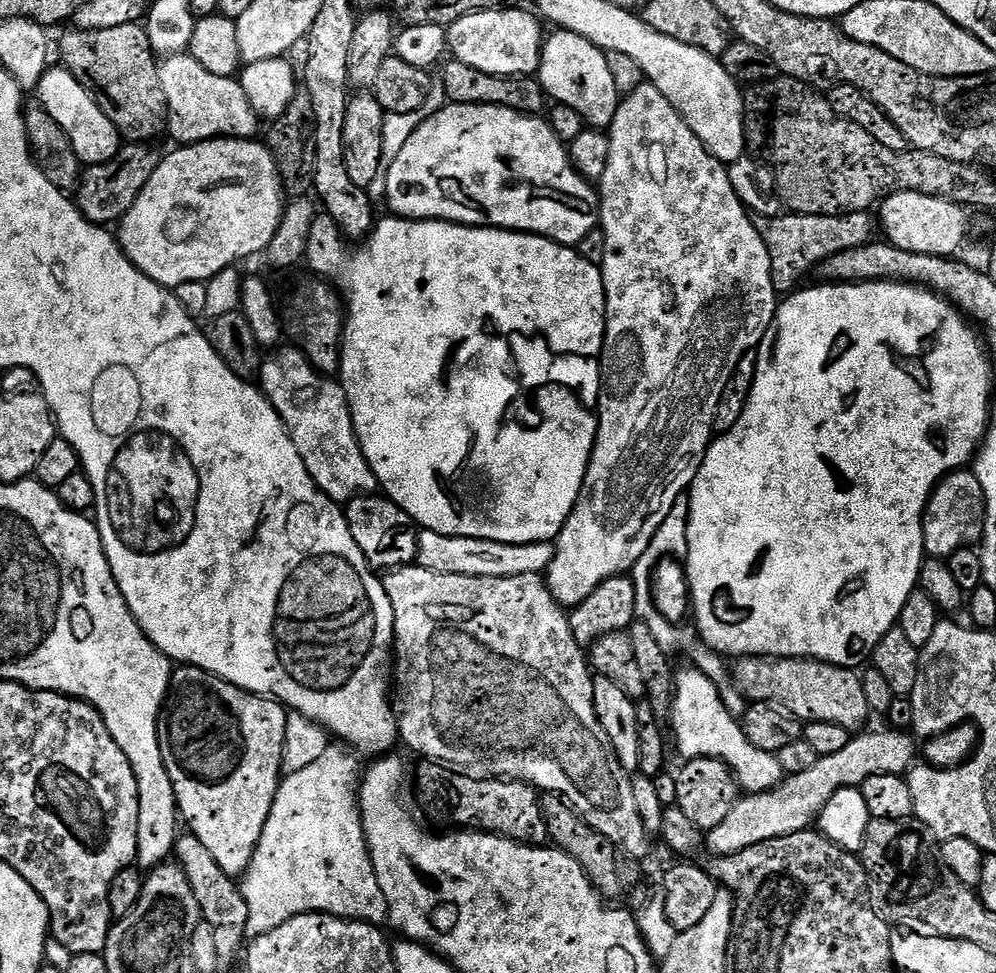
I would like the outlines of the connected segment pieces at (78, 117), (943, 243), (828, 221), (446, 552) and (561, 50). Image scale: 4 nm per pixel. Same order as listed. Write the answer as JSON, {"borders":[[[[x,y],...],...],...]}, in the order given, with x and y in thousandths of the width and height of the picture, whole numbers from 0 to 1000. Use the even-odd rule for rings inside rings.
{"borders":[[[[63,68],[49,69],[40,81],[40,86],[34,91],[41,109],[66,134],[66,142],[70,142],[70,150],[74,150],[74,158],[79,162],[81,170],[91,171],[105,169],[117,160],[122,151],[120,135],[102,117],[102,109],[98,109],[95,101],[70,76]]],[[[903,197],[887,207],[882,217],[883,233],[884,230],[888,233],[887,246],[902,257],[914,257],[918,261],[959,264],[972,238],[973,219],[965,211],[930,199]]],[[[855,218],[851,222],[801,222],[798,220],[784,220],[781,222],[759,222],[759,235],[761,236],[761,240],[765,245],[765,249],[769,253],[769,257],[773,261],[773,273],[775,274],[775,289],[777,290],[777,294],[779,295],[780,301],[783,302],[791,302],[796,298],[802,297],[804,295],[805,289],[803,287],[806,286],[807,283],[814,281],[819,276],[825,269],[829,269],[833,265],[837,265],[841,261],[845,261],[849,257],[853,257],[854,255],[860,255],[861,253],[869,253],[870,251],[877,250],[878,243],[876,243],[876,230],[878,234],[878,226],[871,218]]],[[[422,547],[420,569],[421,583],[444,590],[461,592],[519,592],[520,590],[549,589],[558,564],[553,558],[505,559],[480,553],[445,551],[439,547]]],[[[558,31],[555,34],[555,37],[553,34],[547,40],[540,75],[541,84],[547,96],[557,106],[580,113],[587,128],[603,134],[613,133],[624,98],[617,90],[606,52],[575,33]]]]}

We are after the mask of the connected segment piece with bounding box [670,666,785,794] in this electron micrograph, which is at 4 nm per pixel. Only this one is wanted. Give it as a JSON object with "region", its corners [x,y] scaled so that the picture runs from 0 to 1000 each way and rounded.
{"region":[[[696,684],[688,686],[679,691],[679,713],[675,717],[673,729],[673,737],[675,736],[675,752],[673,748],[673,754],[674,757],[676,754],[679,758],[679,769],[687,776],[686,780],[693,782],[708,777],[709,779],[724,781],[726,785],[730,785],[739,794],[739,805],[751,816],[771,814],[774,810],[779,810],[783,806],[783,803],[788,801],[785,787],[781,787],[779,774],[761,771],[761,767],[757,767],[752,763],[747,753],[744,741],[740,737],[735,736],[729,726],[726,725],[721,705],[709,693],[703,692]]]}

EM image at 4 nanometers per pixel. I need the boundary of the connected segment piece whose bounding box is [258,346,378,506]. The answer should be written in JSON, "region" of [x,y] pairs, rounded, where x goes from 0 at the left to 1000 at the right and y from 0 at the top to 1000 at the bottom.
{"region":[[[292,357],[274,361],[270,365],[274,366],[262,373],[259,398],[293,447],[311,491],[315,491],[321,505],[342,520],[348,519],[357,510],[377,507],[380,494],[357,449],[345,398],[340,390],[318,382],[300,357]]]}

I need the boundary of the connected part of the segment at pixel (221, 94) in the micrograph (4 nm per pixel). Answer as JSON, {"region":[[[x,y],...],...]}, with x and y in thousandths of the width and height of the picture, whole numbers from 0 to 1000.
{"region":[[[181,54],[166,59],[161,65],[160,83],[163,84],[164,96],[167,97],[169,109],[168,137],[177,144],[177,148],[188,150],[201,148],[203,145],[217,143],[254,143],[260,139],[261,122],[243,91],[240,81],[211,75],[199,67],[190,54]]]}

